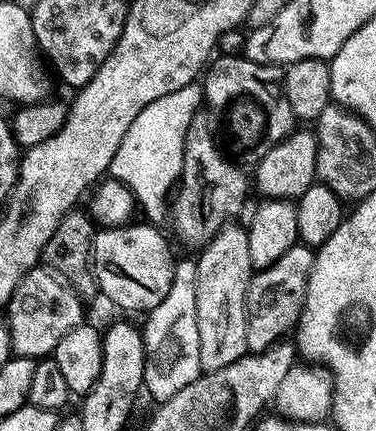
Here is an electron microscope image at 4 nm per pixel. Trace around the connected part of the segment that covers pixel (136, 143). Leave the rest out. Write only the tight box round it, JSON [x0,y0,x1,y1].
[108,82,202,225]

